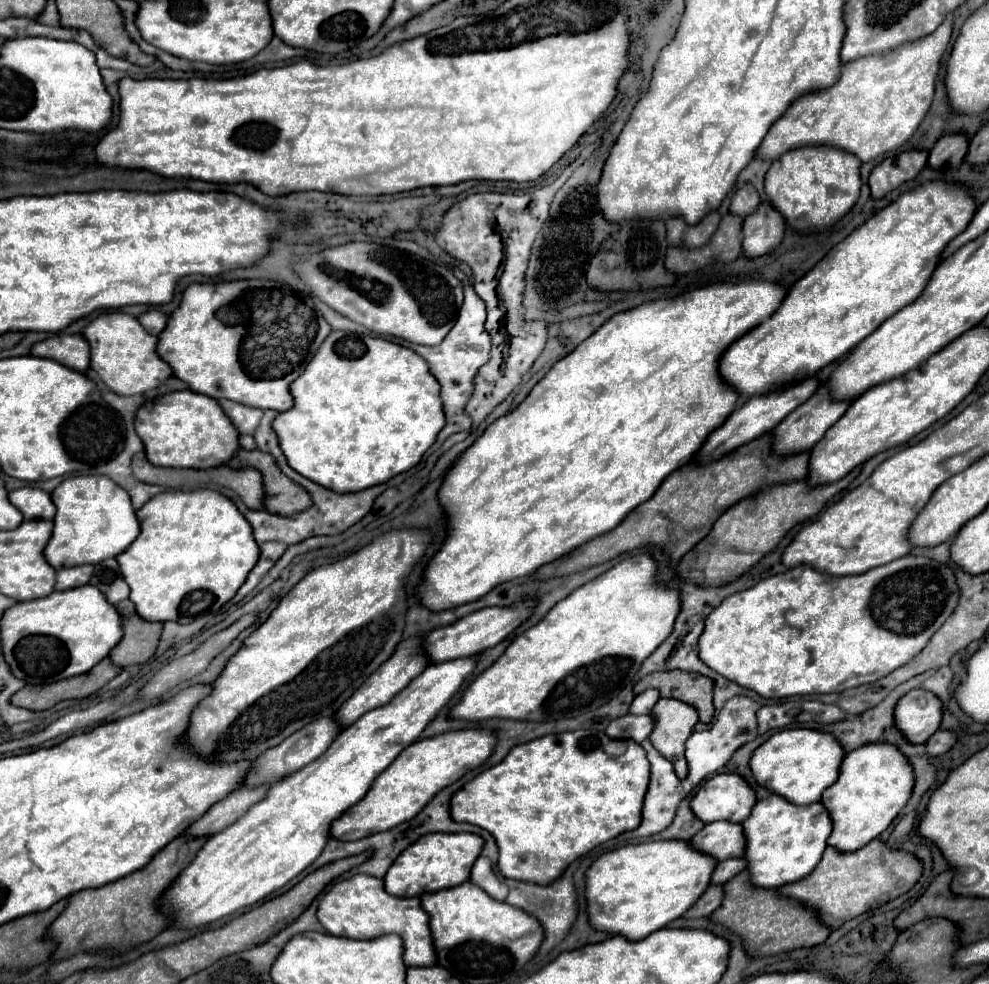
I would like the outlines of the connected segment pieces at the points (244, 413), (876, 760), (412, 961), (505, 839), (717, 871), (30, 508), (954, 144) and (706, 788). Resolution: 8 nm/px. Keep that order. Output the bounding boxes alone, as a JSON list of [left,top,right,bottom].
[[218,400,262,434],[820,744,914,852],[316,874,436,966],[450,730,650,884],[710,858,746,884],[10,488,56,520],[928,134,968,170],[690,774,756,824]]

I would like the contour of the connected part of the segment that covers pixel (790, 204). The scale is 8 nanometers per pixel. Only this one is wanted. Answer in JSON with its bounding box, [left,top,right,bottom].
[764,146,860,230]

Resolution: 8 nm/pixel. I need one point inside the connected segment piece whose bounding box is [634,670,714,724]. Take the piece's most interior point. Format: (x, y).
(695, 689)

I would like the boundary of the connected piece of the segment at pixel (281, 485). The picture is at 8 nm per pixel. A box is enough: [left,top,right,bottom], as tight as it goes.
[230,450,312,516]

